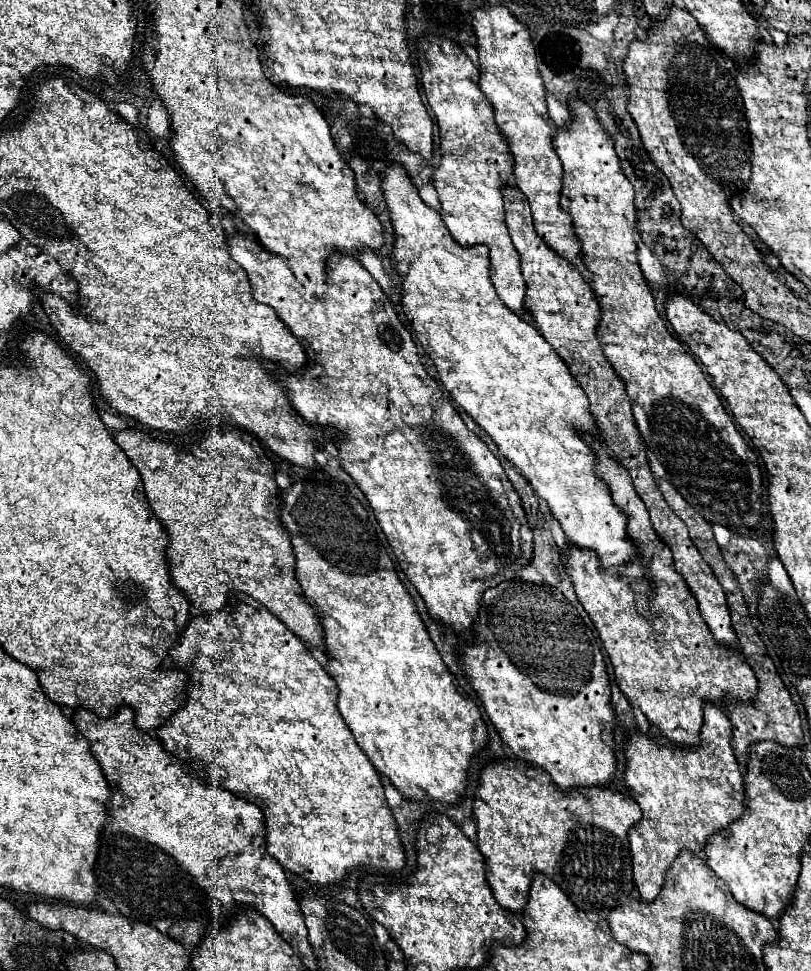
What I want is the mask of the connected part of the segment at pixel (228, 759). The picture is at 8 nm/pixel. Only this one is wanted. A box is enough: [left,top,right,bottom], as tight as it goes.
[157,593,405,887]

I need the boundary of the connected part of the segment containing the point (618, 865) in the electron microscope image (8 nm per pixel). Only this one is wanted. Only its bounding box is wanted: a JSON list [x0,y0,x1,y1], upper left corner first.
[473,759,641,921]

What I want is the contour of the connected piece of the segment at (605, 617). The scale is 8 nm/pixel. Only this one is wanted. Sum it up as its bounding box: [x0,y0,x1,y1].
[563,437,757,747]

